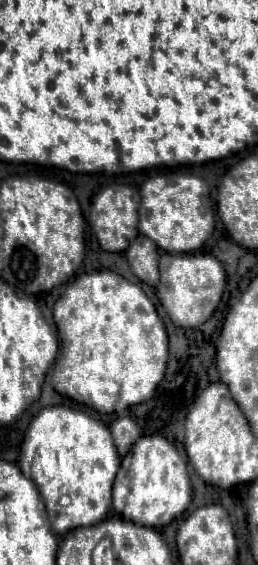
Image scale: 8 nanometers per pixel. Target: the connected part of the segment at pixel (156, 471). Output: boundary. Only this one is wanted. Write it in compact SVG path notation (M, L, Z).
M160 434L142 436L132 450L122 458L112 488L114 510L136 524L162 528L180 516L192 502L192 486L186 470L186 460L178 454L176 446Z

